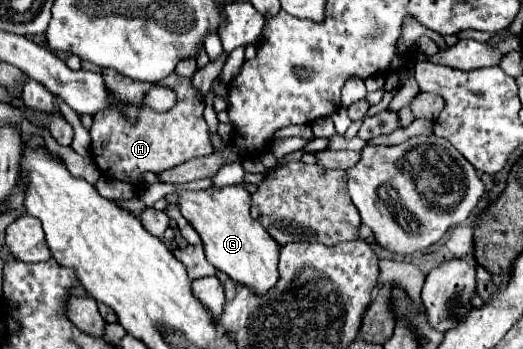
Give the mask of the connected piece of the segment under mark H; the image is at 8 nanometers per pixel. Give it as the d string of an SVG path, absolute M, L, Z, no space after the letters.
M104 69L102 77L106 89L110 91L112 97L116 97L118 103L136 105L140 109L140 115L134 123L124 119L124 115L116 107L106 107L94 115L94 125L90 129L92 157L104 177L140 185L142 183L140 177L146 171L160 173L164 169L172 169L174 165L186 163L194 157L204 157L214 153L208 135L208 125L204 121L204 99L194 89L192 79L182 79L176 71L170 73L164 79L164 85L176 89L178 103L168 113L154 113L148 107L142 107L142 97L146 91L144 87L148 87L148 83L126 79L114 69Z

